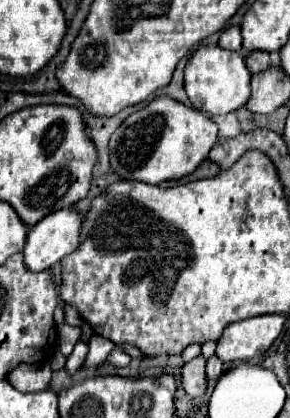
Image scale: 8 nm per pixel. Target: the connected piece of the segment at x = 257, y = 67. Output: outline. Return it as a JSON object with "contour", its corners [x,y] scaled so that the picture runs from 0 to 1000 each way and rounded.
{"contour":[[[869,122],[862,132],[848,132],[848,156],[855,156],[862,175],[883,179],[938,156],[938,132],[917,122]]]}

